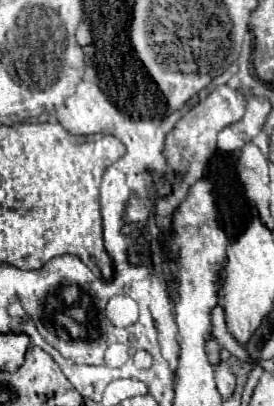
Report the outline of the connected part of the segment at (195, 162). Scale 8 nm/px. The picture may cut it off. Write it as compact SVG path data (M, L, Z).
M220 85L216 87L204 101L200 101L190 113L186 113L178 123L176 127L172 129L172 133L166 137L166 157L168 157L168 165L174 169L174 173L178 175L186 175L186 177L178 177L176 179L176 191L170 195L170 197L160 197L156 199L156 225L160 229L160 233L164 235L170 227L170 217L172 217L172 211L176 209L176 205L186 197L188 193L188 187L204 177L204 169L210 161L210 157L214 155L216 151L216 135L232 125L232 123L238 123L246 113L246 97L240 93L240 91L234 91L234 89L228 89L228 85Z

